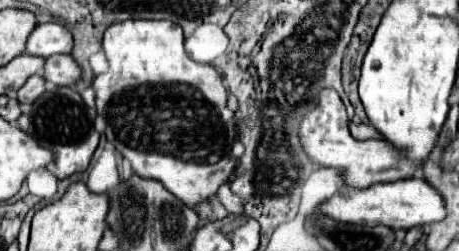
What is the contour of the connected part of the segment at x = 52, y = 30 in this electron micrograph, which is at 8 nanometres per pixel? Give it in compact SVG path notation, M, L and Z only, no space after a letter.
M49 22L49 24L37 24L35 30L29 34L25 54L47 58L53 54L69 54L71 48L73 48L71 32L59 22Z

